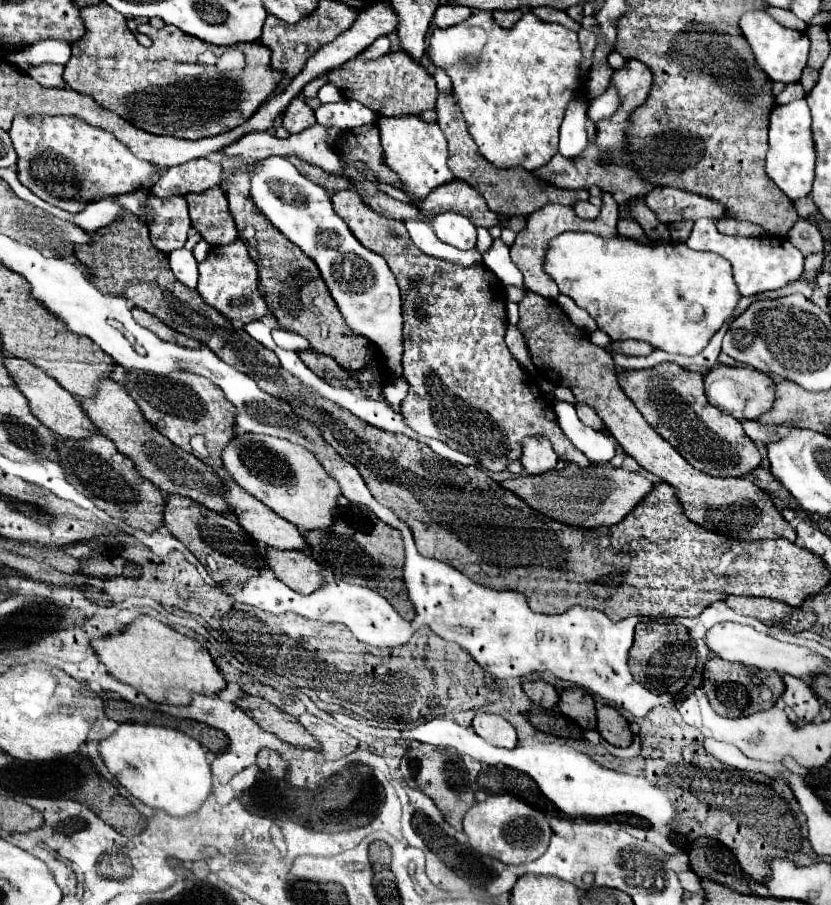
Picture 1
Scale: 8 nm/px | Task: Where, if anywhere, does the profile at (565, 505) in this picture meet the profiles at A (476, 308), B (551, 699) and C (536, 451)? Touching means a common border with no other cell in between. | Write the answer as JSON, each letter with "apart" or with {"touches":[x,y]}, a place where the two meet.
{"A":{"touches":[579,465]},"B":"apart","C":{"touches":[544,472]}}

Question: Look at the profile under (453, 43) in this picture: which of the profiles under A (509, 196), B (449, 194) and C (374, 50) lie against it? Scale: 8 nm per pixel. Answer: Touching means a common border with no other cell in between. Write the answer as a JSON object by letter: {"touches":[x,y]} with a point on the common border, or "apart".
{"A":{"touches":[477,145]},"B":"apart","C":"apart"}

